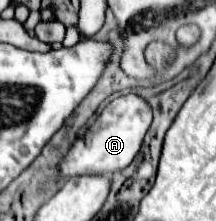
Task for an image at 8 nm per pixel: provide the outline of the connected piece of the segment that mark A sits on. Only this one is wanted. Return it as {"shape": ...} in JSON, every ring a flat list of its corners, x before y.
{"shape":[[126,95,114,99,110,105,102,109,92,127,88,127,88,131,82,137,78,137,74,145,68,149,66,159,60,161,60,179,80,177,80,175,110,177,116,171,126,169,140,151,140,145,144,141,150,123,152,123,152,109,142,97]]}

